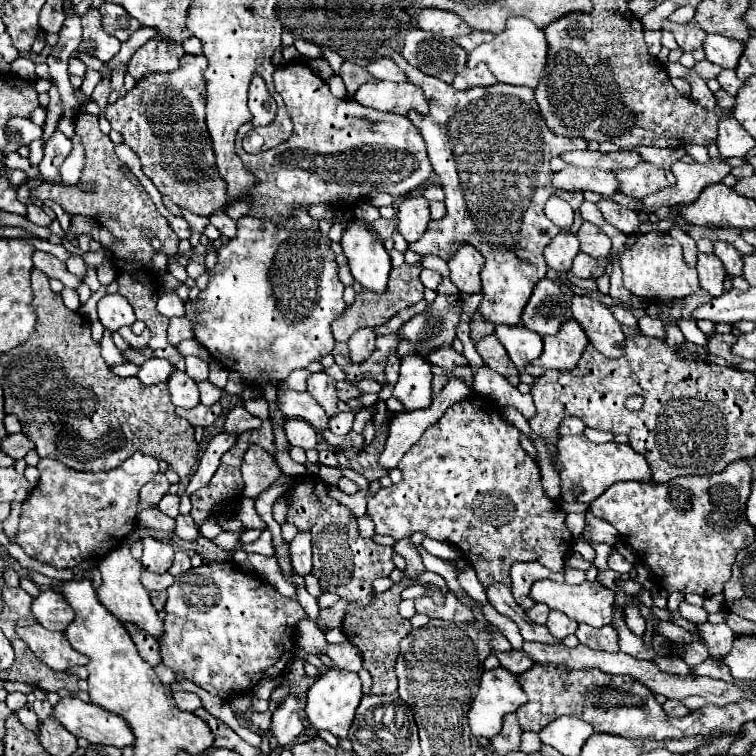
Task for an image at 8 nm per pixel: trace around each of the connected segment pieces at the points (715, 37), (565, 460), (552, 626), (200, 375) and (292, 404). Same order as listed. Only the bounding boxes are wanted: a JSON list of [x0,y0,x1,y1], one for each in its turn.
[[703,34,745,70],[557,434,651,502],[545,612,577,638],[185,356,209,382],[279,390,327,430]]

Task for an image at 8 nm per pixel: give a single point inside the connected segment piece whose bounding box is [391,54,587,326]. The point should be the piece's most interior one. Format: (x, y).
(489, 146)

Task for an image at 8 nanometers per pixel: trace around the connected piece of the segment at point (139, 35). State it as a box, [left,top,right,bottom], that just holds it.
[107,26,155,70]

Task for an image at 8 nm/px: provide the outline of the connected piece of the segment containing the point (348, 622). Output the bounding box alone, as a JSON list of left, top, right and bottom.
[341,538,425,694]

